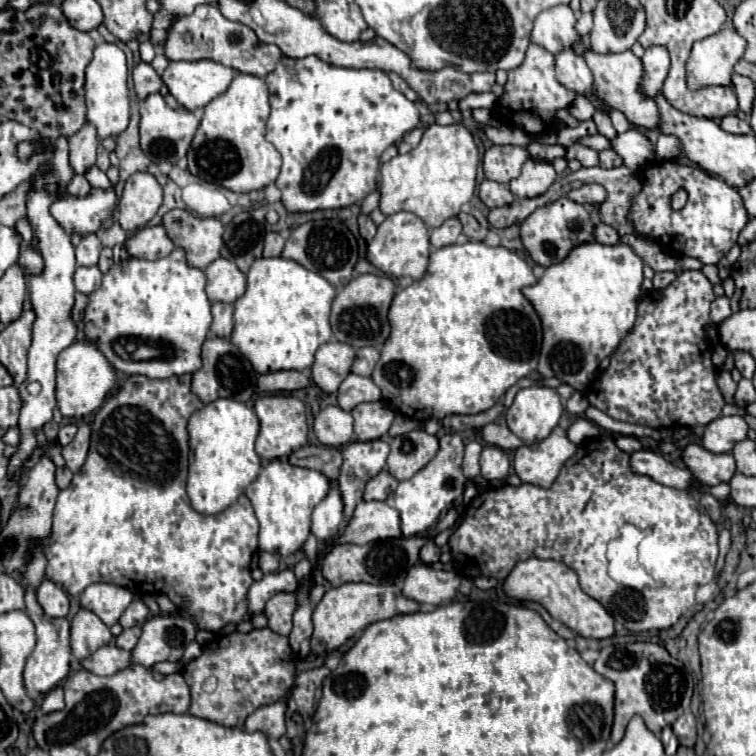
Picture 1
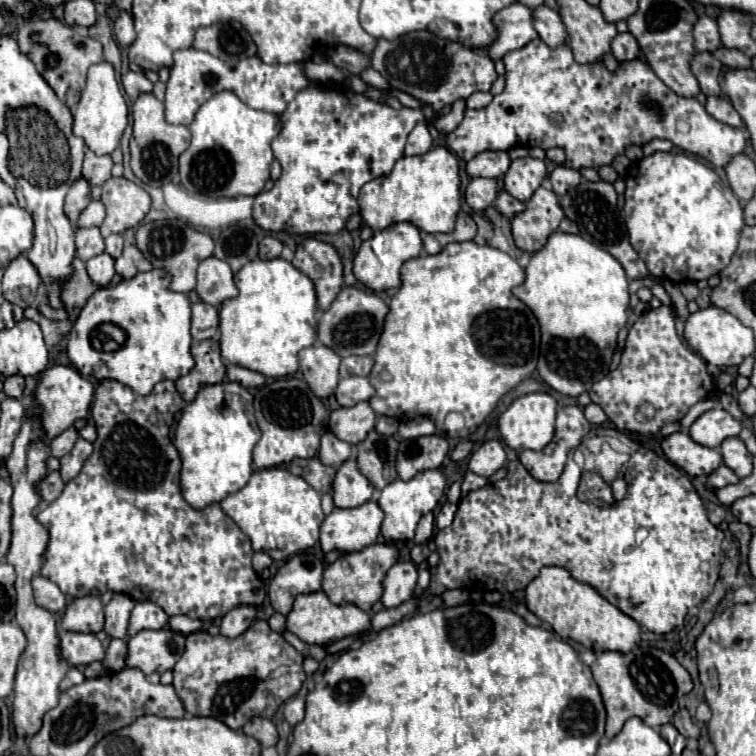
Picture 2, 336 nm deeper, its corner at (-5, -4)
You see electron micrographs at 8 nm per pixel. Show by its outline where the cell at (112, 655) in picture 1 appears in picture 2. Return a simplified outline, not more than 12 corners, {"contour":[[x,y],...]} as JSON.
{"contour":[[64,632],[60,652],[72,666],[104,658],[94,634]]}

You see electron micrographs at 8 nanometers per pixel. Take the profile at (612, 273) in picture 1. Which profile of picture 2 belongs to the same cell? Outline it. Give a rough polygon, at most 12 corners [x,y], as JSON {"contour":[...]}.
{"contour":[[552,232],[512,294],[534,312],[538,372],[580,396],[608,374],[626,272]]}

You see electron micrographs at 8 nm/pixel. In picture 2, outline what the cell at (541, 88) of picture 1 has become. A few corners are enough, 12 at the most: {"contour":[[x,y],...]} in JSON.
{"contour":[[540,38],[446,136],[458,158],[560,146],[602,168],[654,138],[720,168],[746,132],[642,58]]}

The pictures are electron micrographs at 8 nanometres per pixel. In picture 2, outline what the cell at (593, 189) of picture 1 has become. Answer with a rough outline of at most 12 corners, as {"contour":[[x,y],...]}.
{"contour":[[566,166],[550,172],[552,190],[564,196],[580,182],[580,172]]}

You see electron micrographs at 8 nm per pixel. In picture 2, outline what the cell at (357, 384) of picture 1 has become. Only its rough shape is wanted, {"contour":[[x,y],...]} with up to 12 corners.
{"contour":[[362,376],[338,382],[336,400],[352,406],[370,400],[374,388]]}

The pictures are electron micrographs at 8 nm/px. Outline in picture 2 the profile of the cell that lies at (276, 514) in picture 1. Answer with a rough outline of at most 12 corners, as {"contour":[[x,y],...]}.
{"contour":[[286,468],[254,470],[220,506],[256,552],[318,542],[320,494]]}

